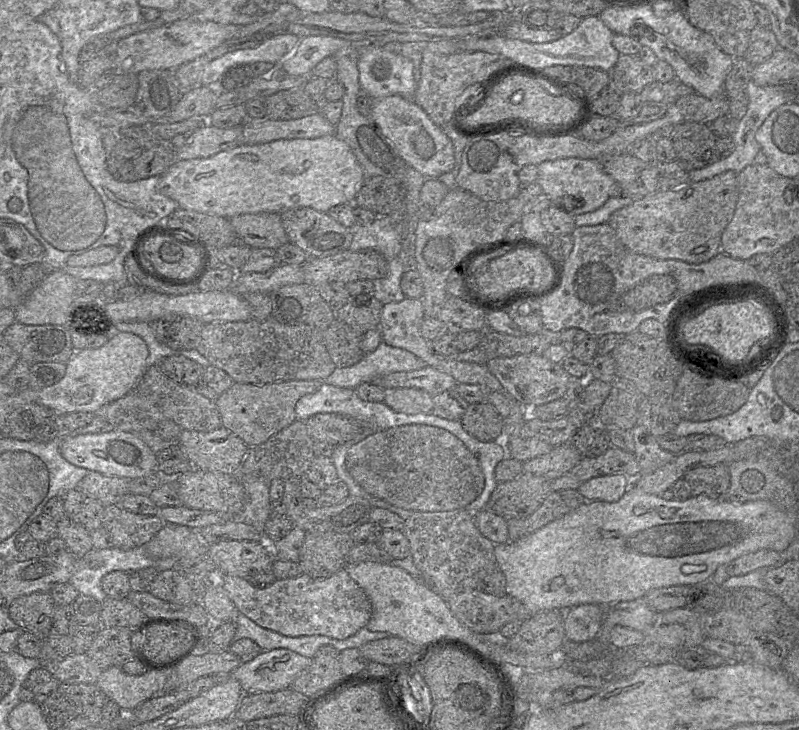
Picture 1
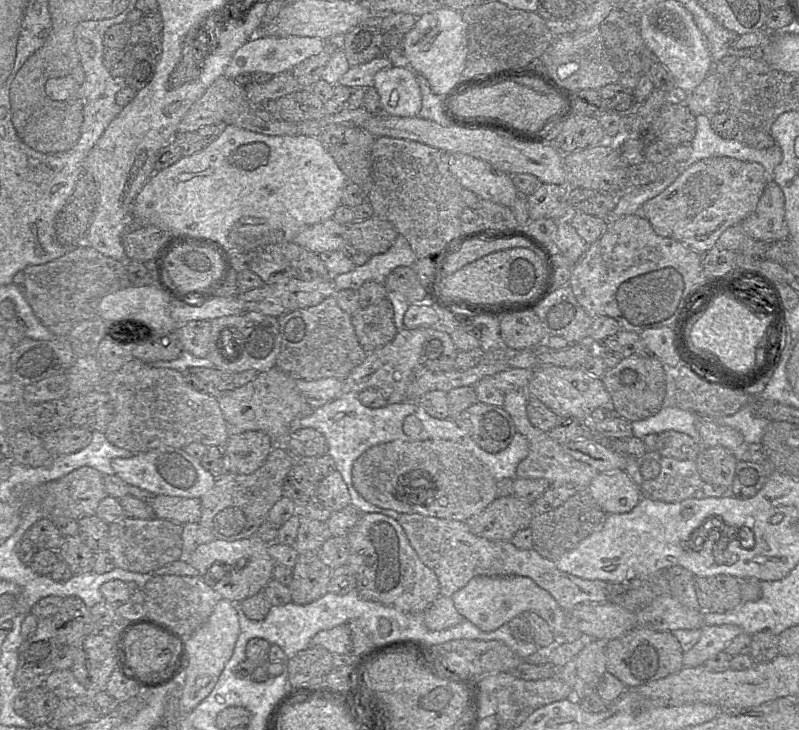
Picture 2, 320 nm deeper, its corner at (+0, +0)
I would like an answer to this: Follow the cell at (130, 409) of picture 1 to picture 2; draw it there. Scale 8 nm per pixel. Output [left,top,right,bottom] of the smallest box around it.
[100,360,230,453]

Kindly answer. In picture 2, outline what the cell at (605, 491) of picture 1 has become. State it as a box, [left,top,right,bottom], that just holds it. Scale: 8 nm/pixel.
[588,470,642,514]

